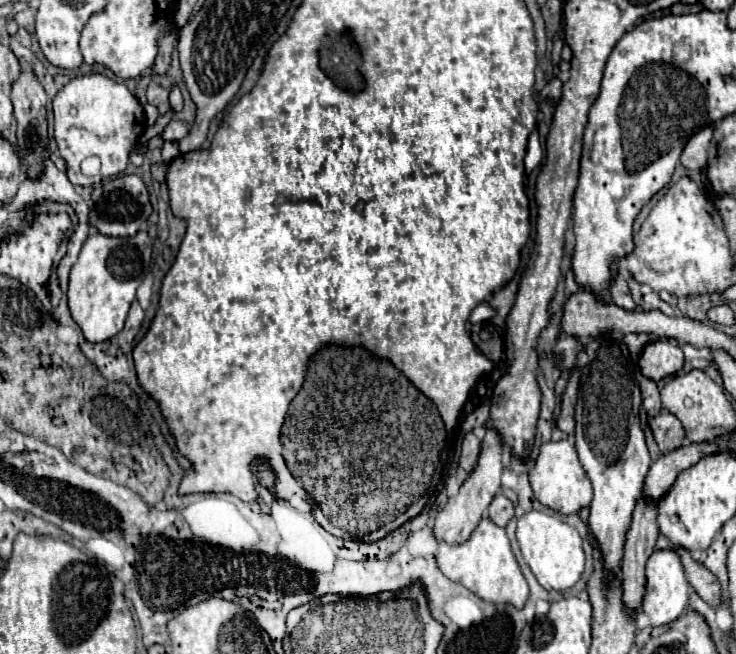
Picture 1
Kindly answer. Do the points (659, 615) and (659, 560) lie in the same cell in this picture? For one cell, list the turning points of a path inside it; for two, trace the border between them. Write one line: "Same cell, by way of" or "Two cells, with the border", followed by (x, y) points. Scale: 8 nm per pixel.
Same cell, by way of (663, 588)

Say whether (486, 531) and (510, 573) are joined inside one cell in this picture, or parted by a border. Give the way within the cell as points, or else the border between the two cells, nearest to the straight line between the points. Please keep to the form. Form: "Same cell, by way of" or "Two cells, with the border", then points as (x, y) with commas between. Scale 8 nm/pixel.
Same cell, by way of (504, 551)

